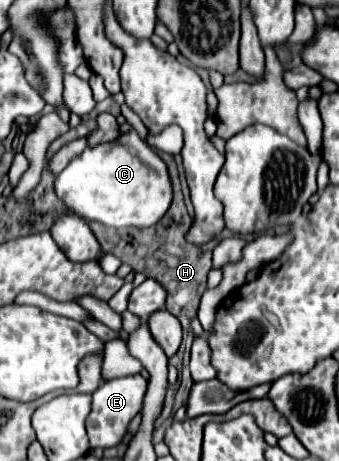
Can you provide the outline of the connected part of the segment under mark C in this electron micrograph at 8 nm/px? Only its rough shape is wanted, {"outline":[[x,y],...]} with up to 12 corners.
{"outline":[[134,128],[56,176],[74,214],[152,226],[172,202],[164,160]]}

